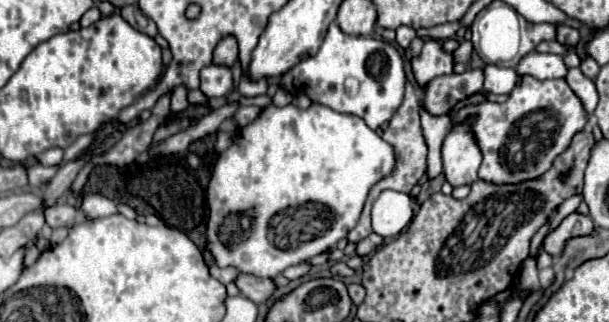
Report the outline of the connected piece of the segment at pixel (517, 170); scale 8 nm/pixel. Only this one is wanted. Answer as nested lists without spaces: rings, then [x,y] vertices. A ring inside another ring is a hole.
[[[522,75],[520,79],[522,79],[522,83],[518,83],[510,91],[506,101],[502,101],[502,103],[482,101],[476,105],[466,105],[452,117],[454,125],[470,123],[470,133],[482,151],[482,167],[478,173],[478,179],[482,179],[486,183],[518,185],[518,183],[542,177],[552,167],[554,159],[568,149],[572,137],[578,131],[582,131],[586,125],[586,111],[584,111],[580,99],[576,99],[576,95],[572,93],[572,89],[568,87],[568,83],[564,79],[540,81],[532,75]]]

